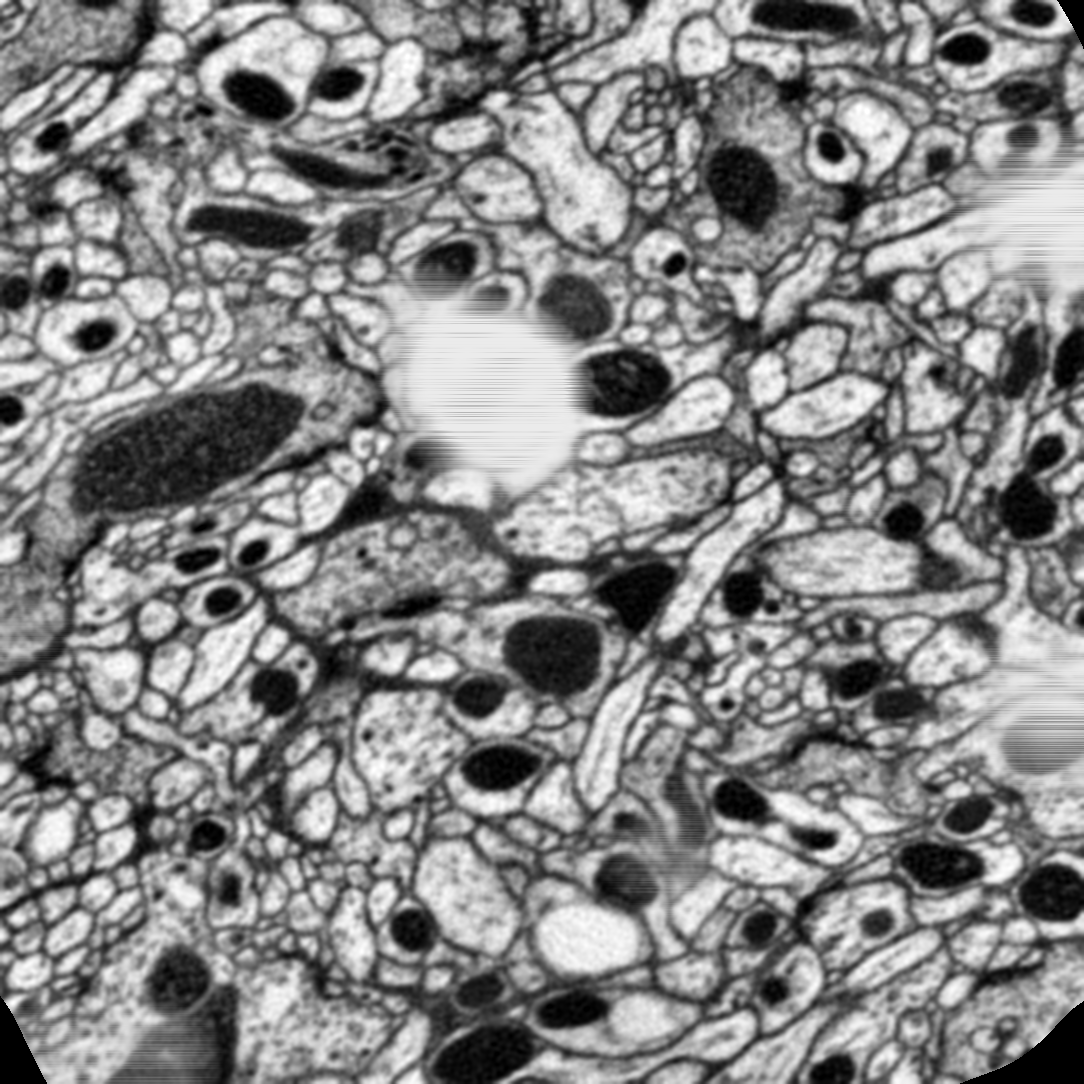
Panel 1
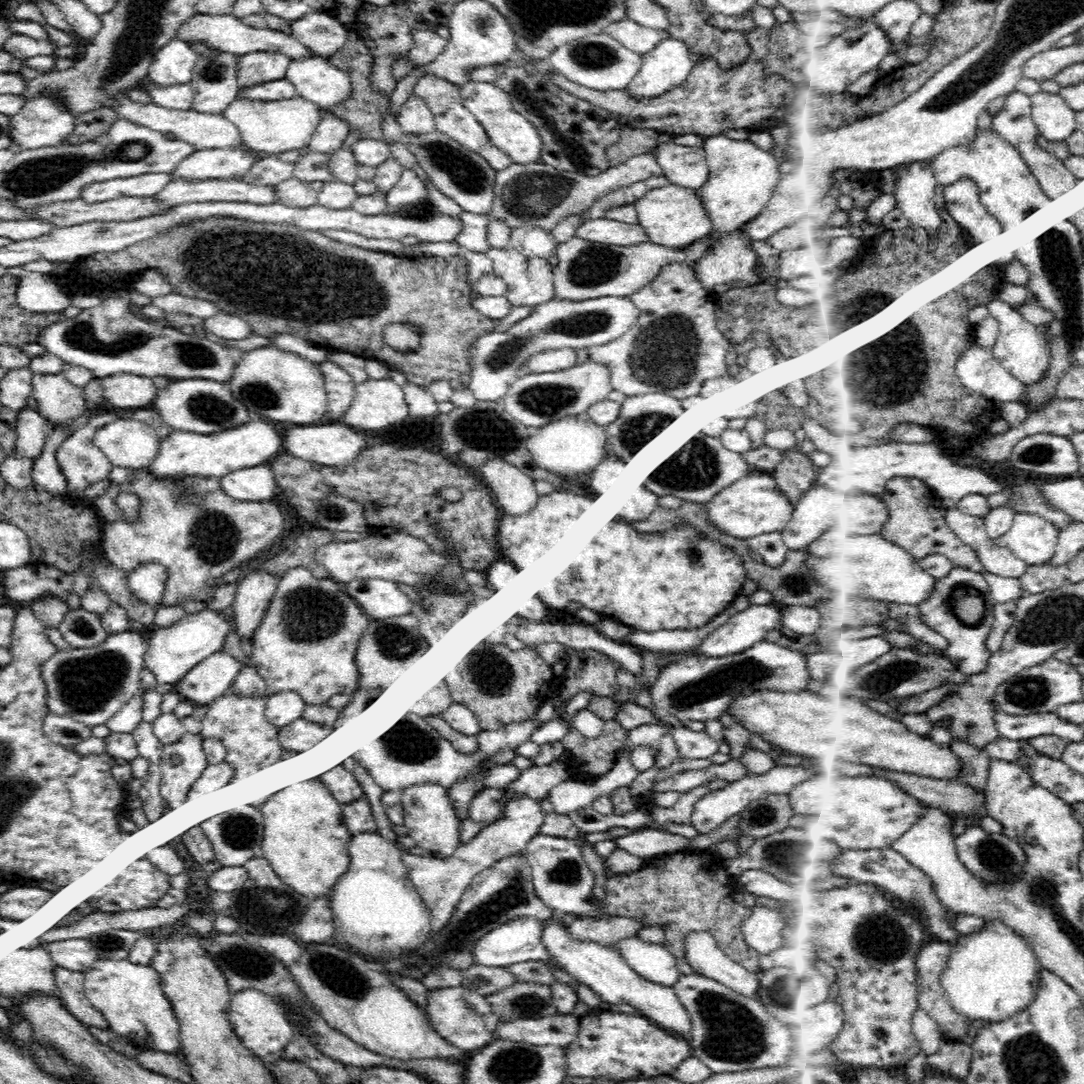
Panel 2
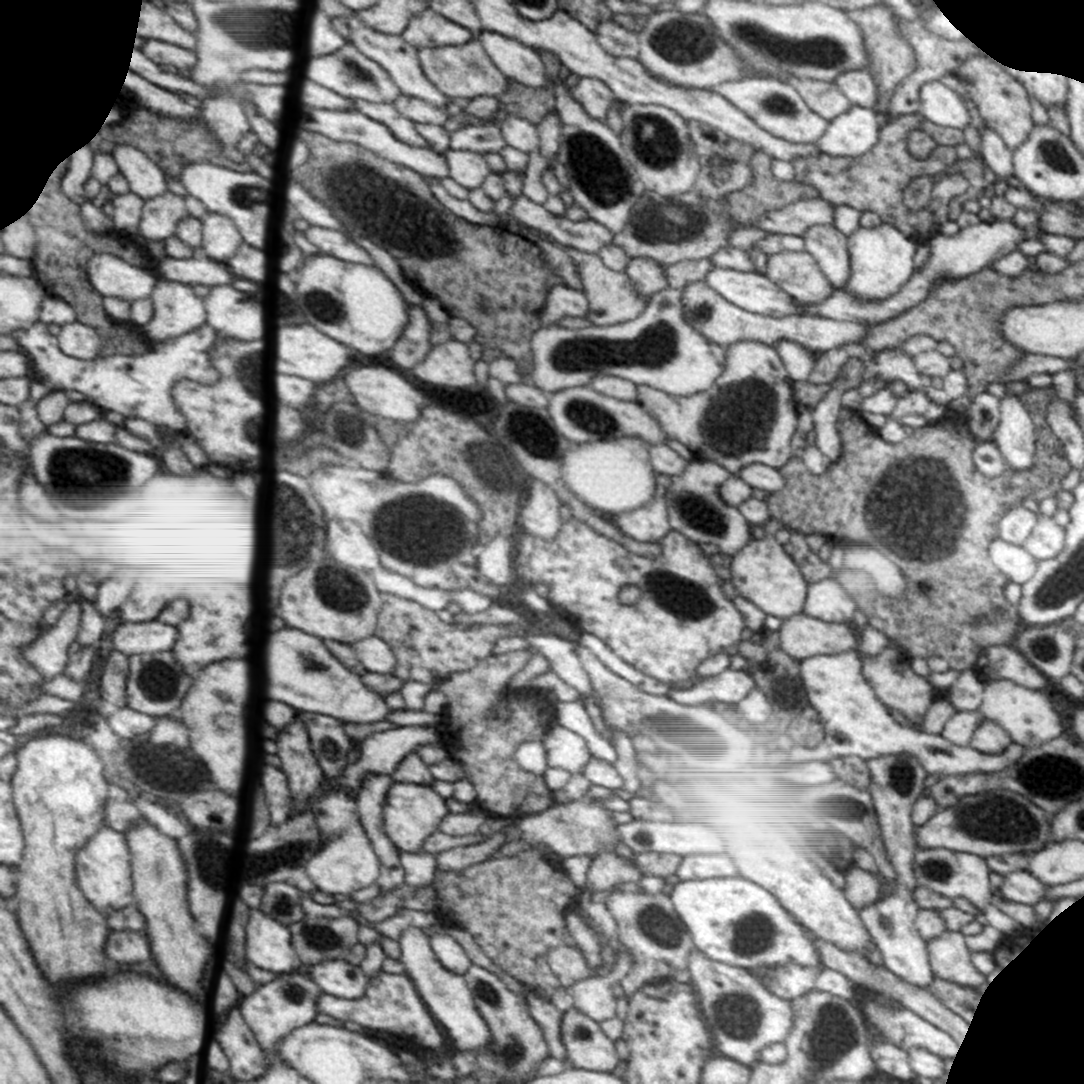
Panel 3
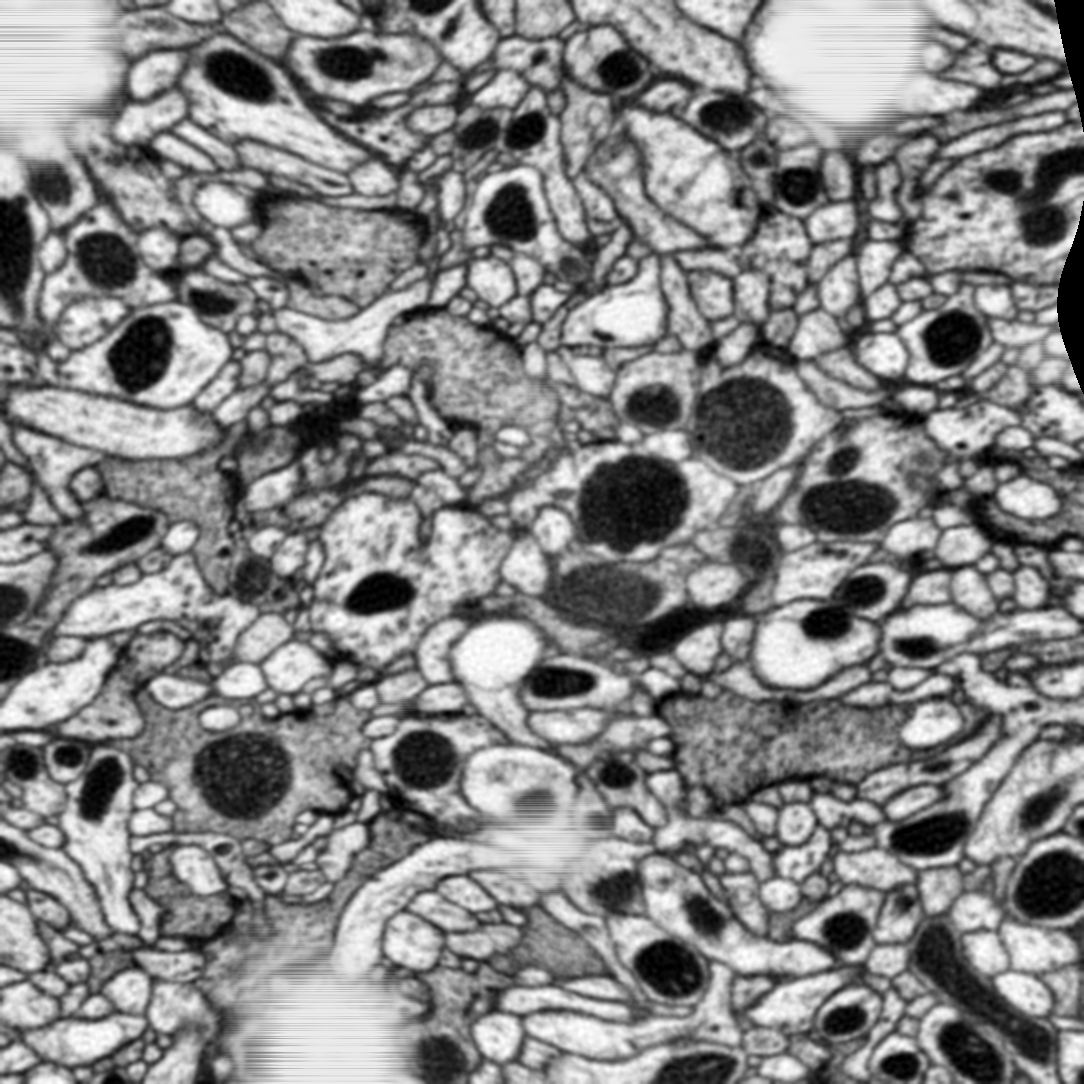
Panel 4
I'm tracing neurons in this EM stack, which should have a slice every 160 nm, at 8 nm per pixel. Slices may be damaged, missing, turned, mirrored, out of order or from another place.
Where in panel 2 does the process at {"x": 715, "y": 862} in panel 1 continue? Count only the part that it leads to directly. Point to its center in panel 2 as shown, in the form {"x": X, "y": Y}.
{"x": 595, "y": 965}

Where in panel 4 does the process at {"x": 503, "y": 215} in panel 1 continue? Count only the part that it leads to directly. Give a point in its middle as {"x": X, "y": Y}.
{"x": 466, "y": 893}

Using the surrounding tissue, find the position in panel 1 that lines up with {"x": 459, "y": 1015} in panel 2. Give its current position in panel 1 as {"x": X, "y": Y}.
{"x": 707, "y": 979}

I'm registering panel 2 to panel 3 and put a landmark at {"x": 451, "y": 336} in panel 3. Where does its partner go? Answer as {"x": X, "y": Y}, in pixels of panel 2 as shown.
{"x": 382, "y": 376}

